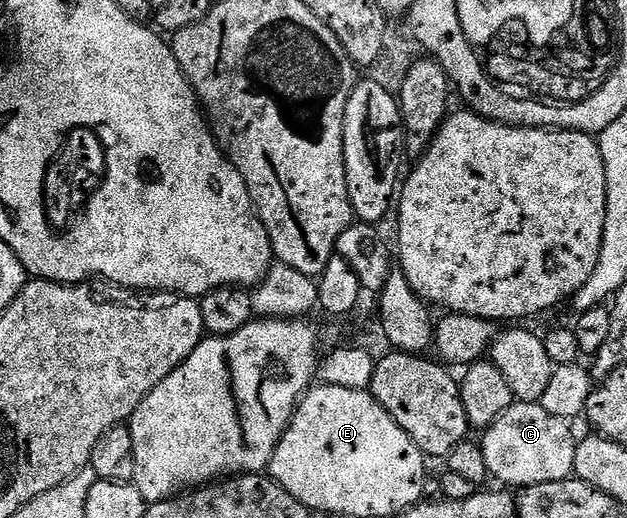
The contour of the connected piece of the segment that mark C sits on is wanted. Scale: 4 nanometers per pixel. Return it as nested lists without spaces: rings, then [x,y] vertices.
[[[539,402],[512,403],[511,408],[482,433],[481,445],[490,475],[503,483],[500,485],[515,490],[568,479],[575,470],[577,447],[577,436],[571,433],[570,426],[566,419],[549,413]]]

